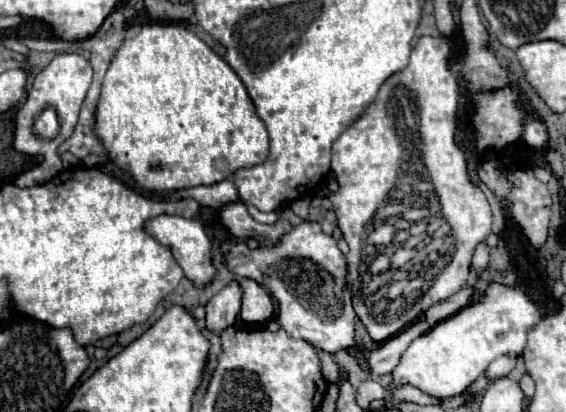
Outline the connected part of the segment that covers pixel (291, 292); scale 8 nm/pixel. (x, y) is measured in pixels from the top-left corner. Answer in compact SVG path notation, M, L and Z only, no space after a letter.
M305 221L293 227L275 247L251 251L245 243L237 243L225 261L237 277L257 281L279 301L277 321L293 339L305 339L327 353L355 347L355 309L347 287L347 261L337 241L325 235L319 223Z

